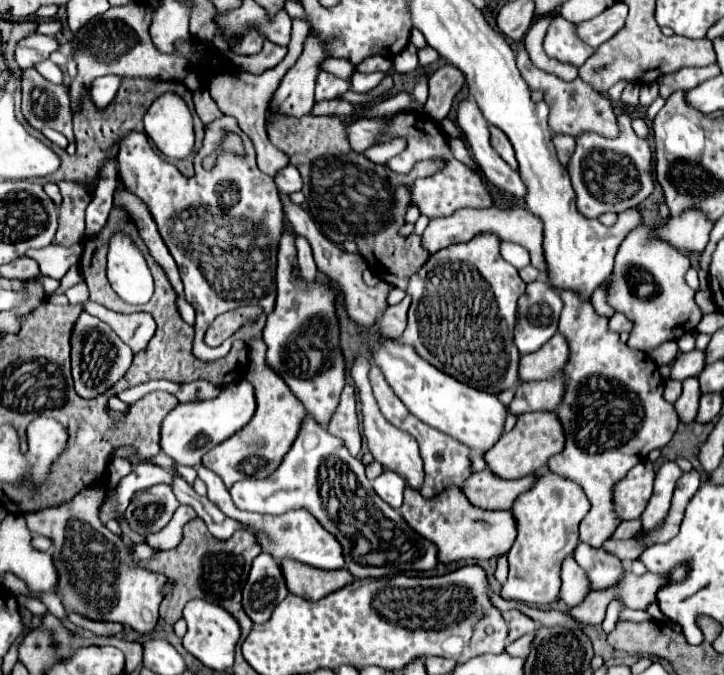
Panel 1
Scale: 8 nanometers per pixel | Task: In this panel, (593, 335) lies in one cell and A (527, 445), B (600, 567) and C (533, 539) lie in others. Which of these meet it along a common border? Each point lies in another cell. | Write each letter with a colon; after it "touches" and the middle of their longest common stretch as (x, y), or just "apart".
A: touches (564, 439)
B: touches (590, 544)
C: touches (584, 494)

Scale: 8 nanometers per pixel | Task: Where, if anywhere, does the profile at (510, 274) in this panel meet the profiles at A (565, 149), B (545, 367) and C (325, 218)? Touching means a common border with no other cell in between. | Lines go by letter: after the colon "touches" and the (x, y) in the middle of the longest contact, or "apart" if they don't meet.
A: apart
B: touches (518, 369)
C: touches (426, 261)

